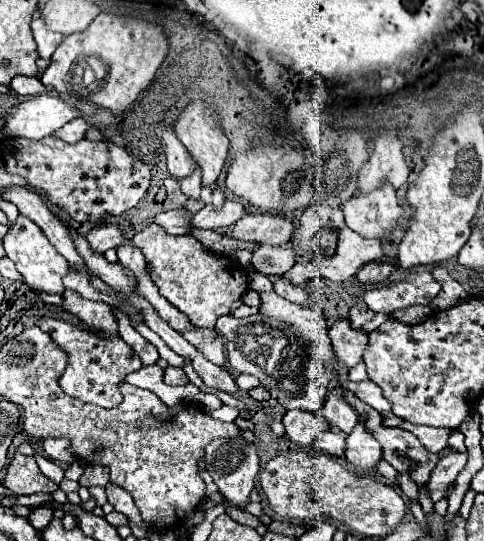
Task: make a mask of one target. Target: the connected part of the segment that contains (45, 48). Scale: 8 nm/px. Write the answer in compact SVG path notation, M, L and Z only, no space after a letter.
M41 17L33 19L31 23L31 29L33 29L33 35L35 35L35 41L37 41L37 49L39 49L39 57L41 61L49 61L53 51L59 47L59 43L63 41L63 35L61 33L55 33L51 29L47 29L45 21Z

